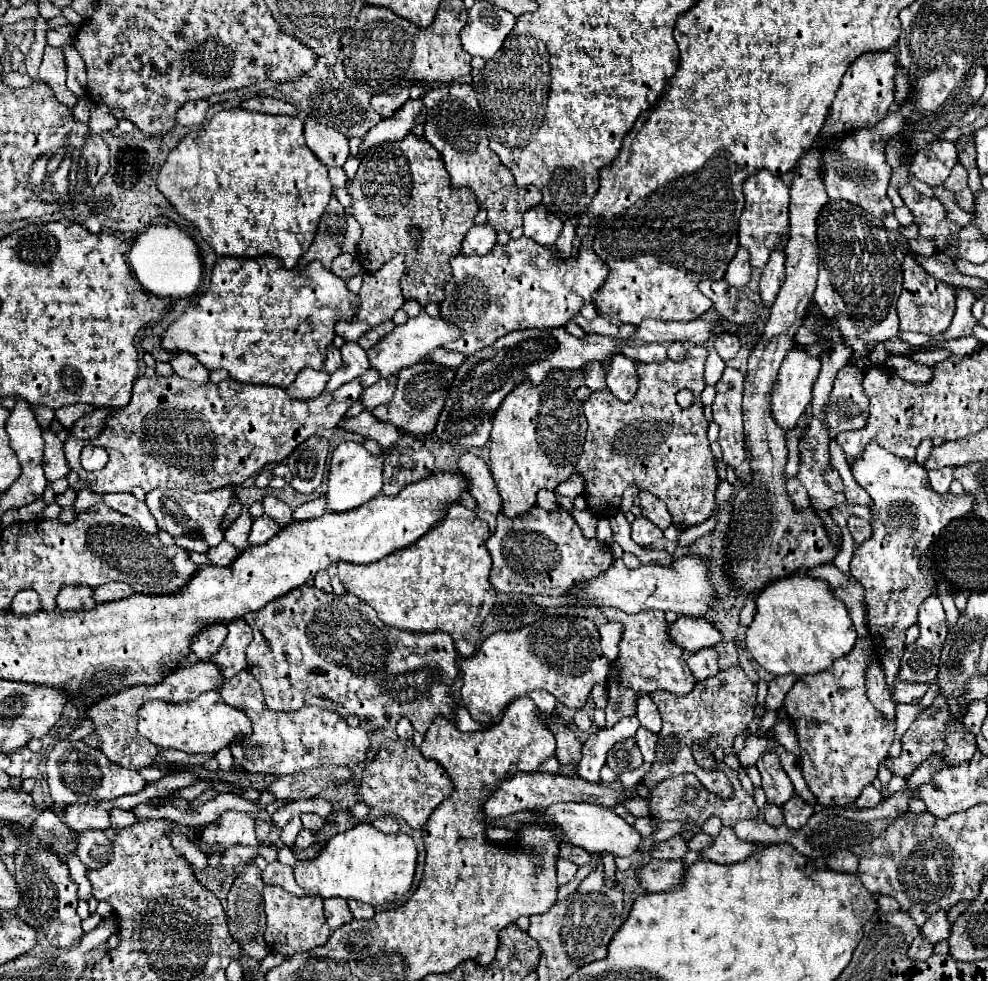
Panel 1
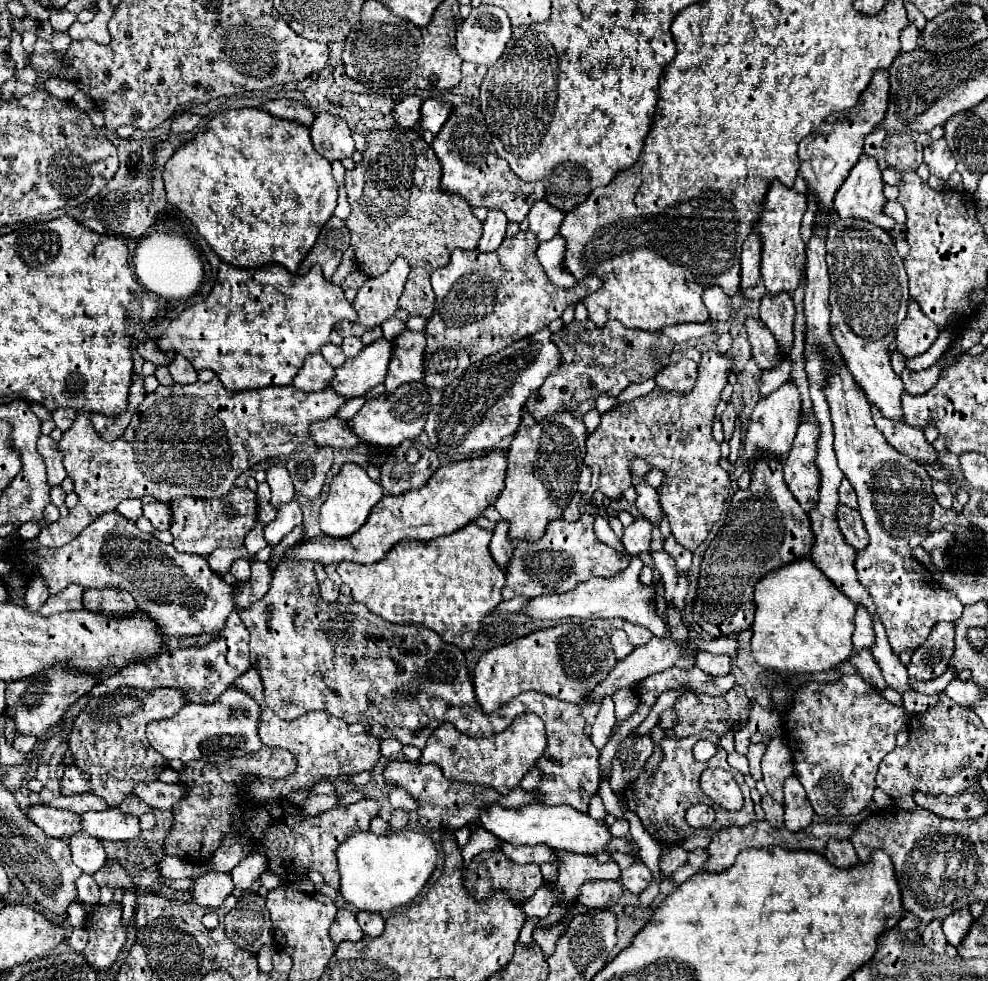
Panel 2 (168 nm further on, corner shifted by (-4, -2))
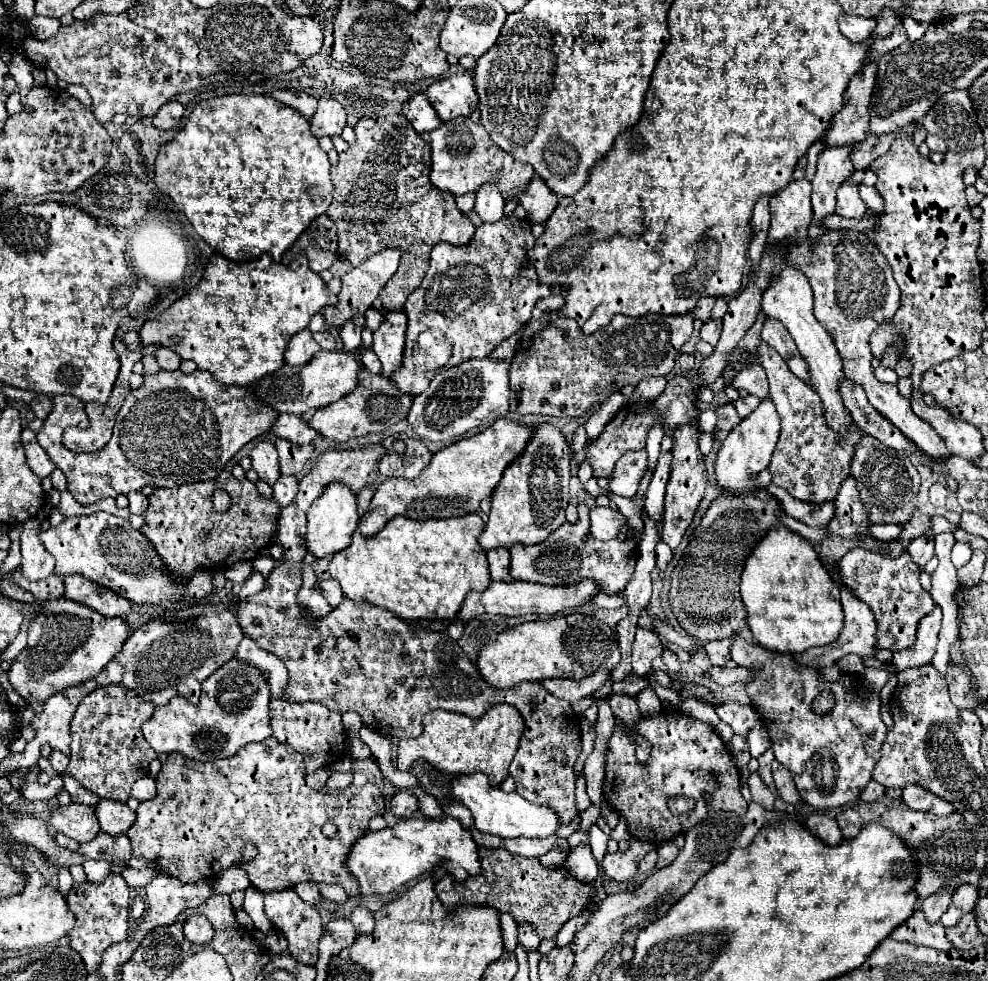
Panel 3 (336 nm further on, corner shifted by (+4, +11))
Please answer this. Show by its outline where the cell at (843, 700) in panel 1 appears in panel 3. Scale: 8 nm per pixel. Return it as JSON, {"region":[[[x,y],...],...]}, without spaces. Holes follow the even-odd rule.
{"region":[[[738,635],[732,637],[732,659],[738,667],[750,669],[752,671],[752,679],[748,683],[744,683],[746,687],[746,695],[752,701],[752,707],[760,713],[766,731],[772,739],[772,751],[774,757],[792,771],[794,775],[794,783],[800,791],[800,797],[812,805],[814,809],[832,809],[832,807],[842,807],[854,799],[858,799],[858,795],[864,791],[864,787],[868,785],[870,777],[872,777],[872,769],[880,759],[880,751],[882,751],[882,743],[886,739],[888,727],[884,725],[884,721],[880,719],[880,699],[878,693],[868,691],[858,677],[852,675],[842,675],[842,679],[838,683],[830,683],[830,681],[822,681],[820,679],[820,669],[818,667],[800,667],[800,663],[794,661],[794,655],[780,655],[778,651],[768,651],[760,645],[752,645],[746,643],[744,639],[740,639]],[[822,691],[830,691],[836,697],[836,707],[830,715],[818,717],[812,711],[812,701],[822,693]]]}

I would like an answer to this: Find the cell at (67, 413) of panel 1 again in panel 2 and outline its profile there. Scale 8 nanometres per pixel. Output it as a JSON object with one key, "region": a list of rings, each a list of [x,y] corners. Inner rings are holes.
{"region":[[[58,408],[52,412],[52,420],[56,422],[56,428],[60,428],[62,432],[66,432],[70,428],[70,424],[76,420],[78,412],[70,410],[70,408]]]}

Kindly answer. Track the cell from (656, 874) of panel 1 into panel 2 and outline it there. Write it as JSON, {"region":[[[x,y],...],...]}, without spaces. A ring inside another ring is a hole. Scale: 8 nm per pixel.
{"region":[[[632,864],[630,868],[622,870],[622,886],[634,894],[642,894],[652,884],[652,872],[646,864]]]}

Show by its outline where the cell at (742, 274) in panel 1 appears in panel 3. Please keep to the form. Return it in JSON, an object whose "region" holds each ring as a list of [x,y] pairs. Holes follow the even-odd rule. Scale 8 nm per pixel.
{"region":[[[762,195],[758,201],[756,201],[756,207],[754,207],[754,215],[752,215],[752,227],[754,229],[768,229],[768,223],[770,223],[770,211],[768,211],[768,201],[772,199],[772,195]]]}

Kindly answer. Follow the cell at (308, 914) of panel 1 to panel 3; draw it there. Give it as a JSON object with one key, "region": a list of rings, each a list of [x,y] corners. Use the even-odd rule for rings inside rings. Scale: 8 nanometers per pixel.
{"region":[[[288,889],[288,891],[264,895],[264,915],[288,939],[288,943],[290,943],[288,951],[296,961],[316,965],[316,959],[318,959],[316,947],[318,947],[318,941],[322,935],[322,919],[320,919],[320,913],[316,907],[310,907],[292,889]]]}

